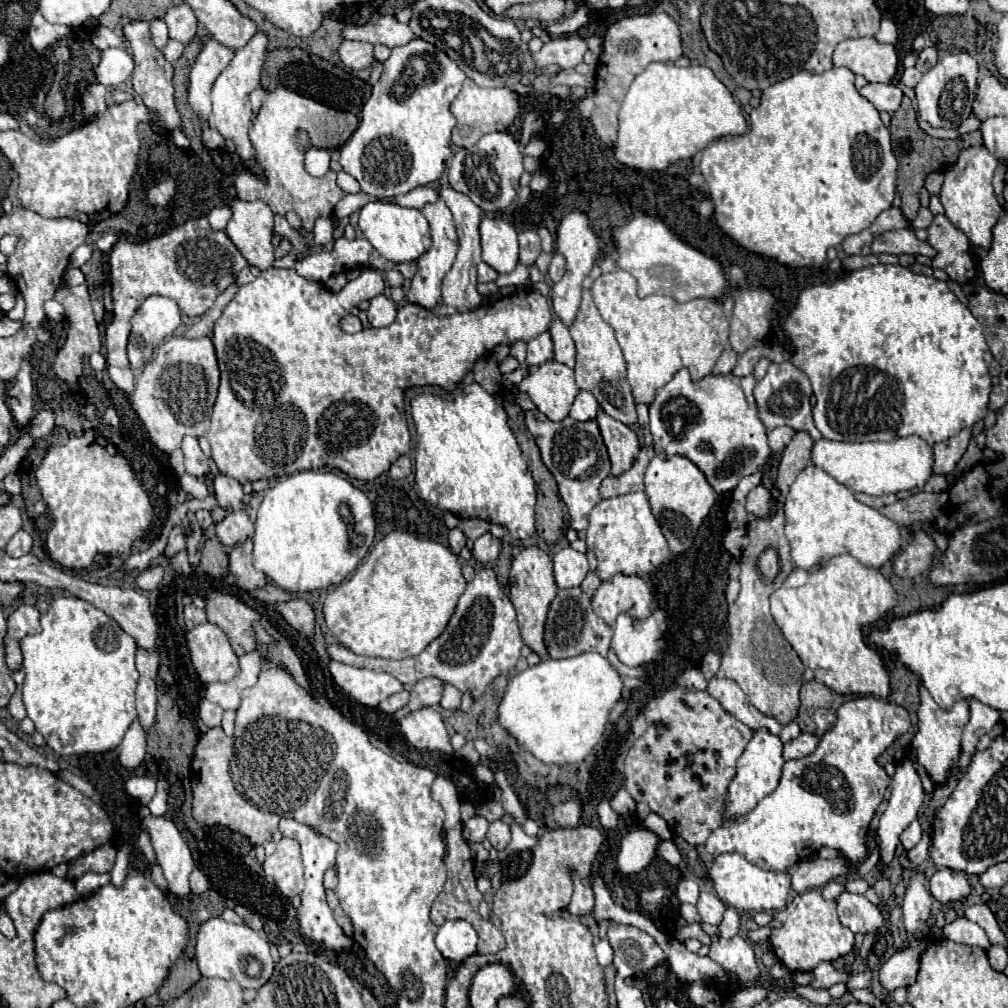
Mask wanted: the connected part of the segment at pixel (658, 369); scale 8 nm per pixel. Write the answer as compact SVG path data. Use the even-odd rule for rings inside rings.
M620 268L594 280L592 296L600 316L616 332L636 404L650 406L656 390L662 388L662 384L668 384L682 368L690 372L692 380L708 376L722 350L728 346L728 318L722 314L722 306L716 300L698 298L678 304L668 296L640 298L636 278Z

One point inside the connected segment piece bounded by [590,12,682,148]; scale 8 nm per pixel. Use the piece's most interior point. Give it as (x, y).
(630, 44)

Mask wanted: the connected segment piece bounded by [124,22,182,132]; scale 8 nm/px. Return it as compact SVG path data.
M130 22L124 26L124 36L132 48L132 56L134 56L134 64L136 64L134 74L132 74L132 86L134 86L136 94L142 96L148 110L158 114L158 126L160 128L170 130L170 132L182 128L180 114L178 114L176 104L174 104L174 82L172 82L174 68L164 58L162 50L158 50L154 46L152 36L150 36L150 24L148 22Z

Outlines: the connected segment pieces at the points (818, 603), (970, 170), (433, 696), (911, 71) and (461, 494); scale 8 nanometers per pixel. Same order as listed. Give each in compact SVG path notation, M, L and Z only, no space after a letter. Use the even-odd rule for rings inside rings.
M842 554L832 558L818 572L796 568L770 598L772 616L784 638L796 650L806 668L814 672L818 682L824 682L838 694L874 694L890 696L890 672L878 648L868 644L864 626L886 618L898 604L898 594L892 584L874 568L866 568L854 556Z
M984 146L962 150L958 162L946 172L946 180L940 192L940 202L946 208L948 220L968 236L972 246L978 246L984 250L990 248L992 228L996 220L1002 216L1002 208L992 188L992 176L996 166L998 166L998 160Z
M424 678L420 680L418 684L412 686L412 692L410 692L410 702L406 708L402 708L400 712L396 712L396 716L403 718L410 712L416 712L424 706L436 706L442 698L442 688L444 688L444 682L438 680L438 678Z
M904 68L904 72L902 72L902 82L906 84L906 86L910 86L910 88L914 88L916 84L918 84L918 80L922 78L922 72L918 72L916 68Z
M476 382L464 388L458 398L440 398L434 394L418 394L412 400L412 418L416 424L418 446L416 446L416 478L414 490L428 504L448 510L458 518L482 518L506 526L508 532L526 540L534 534L534 506L536 506L536 484L528 470L528 462L520 452L520 446L508 428L504 408Z

